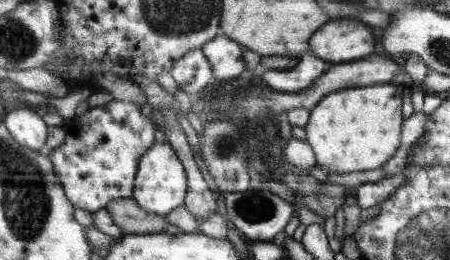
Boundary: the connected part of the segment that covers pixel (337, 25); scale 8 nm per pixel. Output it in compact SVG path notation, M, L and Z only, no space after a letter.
M331 19L311 36L310 52L334 65L349 63L372 55L377 36L359 20Z

